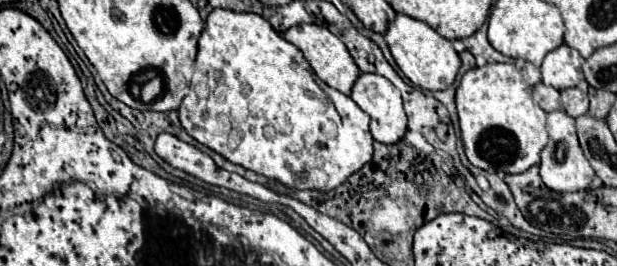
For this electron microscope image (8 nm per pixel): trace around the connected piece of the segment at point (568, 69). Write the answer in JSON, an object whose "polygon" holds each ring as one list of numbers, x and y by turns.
{"polygon":[[565,43,559,45,551,53,547,53,547,57,541,65,543,83,551,85,559,91,569,89,569,87,577,87,585,79,583,71,581,71,583,61,585,59,575,49,571,49]]}

